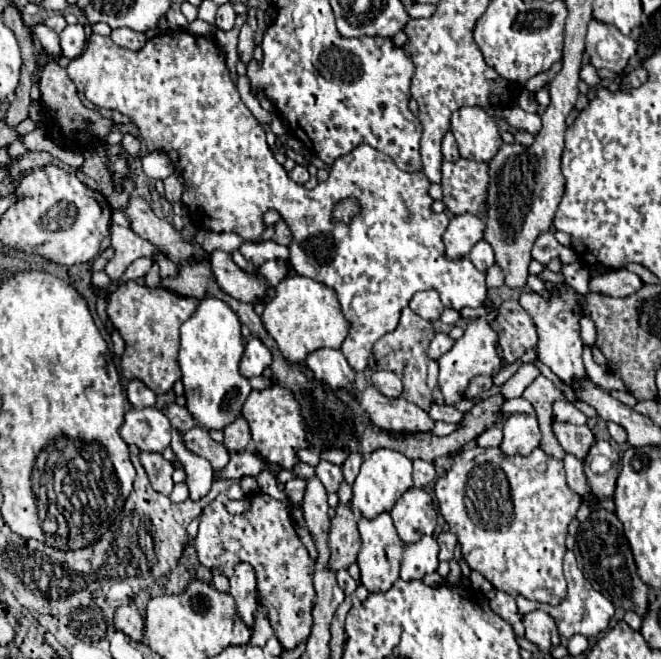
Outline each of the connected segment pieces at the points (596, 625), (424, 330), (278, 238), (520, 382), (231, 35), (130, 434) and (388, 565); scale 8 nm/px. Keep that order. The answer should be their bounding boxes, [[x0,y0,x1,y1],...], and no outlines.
[[517,550,615,638],[373,308,435,412],[273,222,293,246],[501,362,539,400],[215,12,247,84],[121,408,171,452],[357,512,403,592]]

